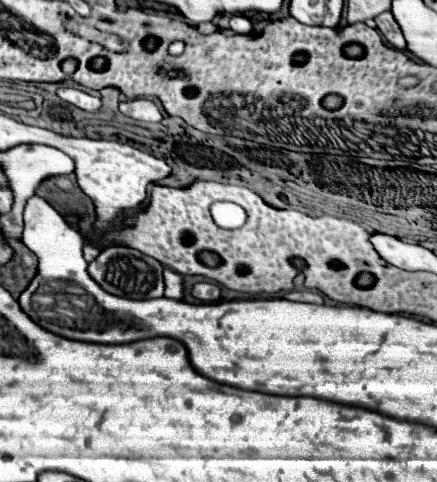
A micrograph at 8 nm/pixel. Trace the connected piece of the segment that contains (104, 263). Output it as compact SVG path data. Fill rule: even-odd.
M111 245L93 263L89 263L87 271L107 293L129 297L129 299L163 297L163 265L155 261L153 257L139 253L137 249L123 247L123 245Z

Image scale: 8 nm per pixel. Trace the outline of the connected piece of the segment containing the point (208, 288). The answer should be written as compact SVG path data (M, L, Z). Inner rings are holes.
M195 283L191 287L191 295L195 299L199 299L201 303L215 303L219 301L219 287L217 285L211 285L211 283Z

